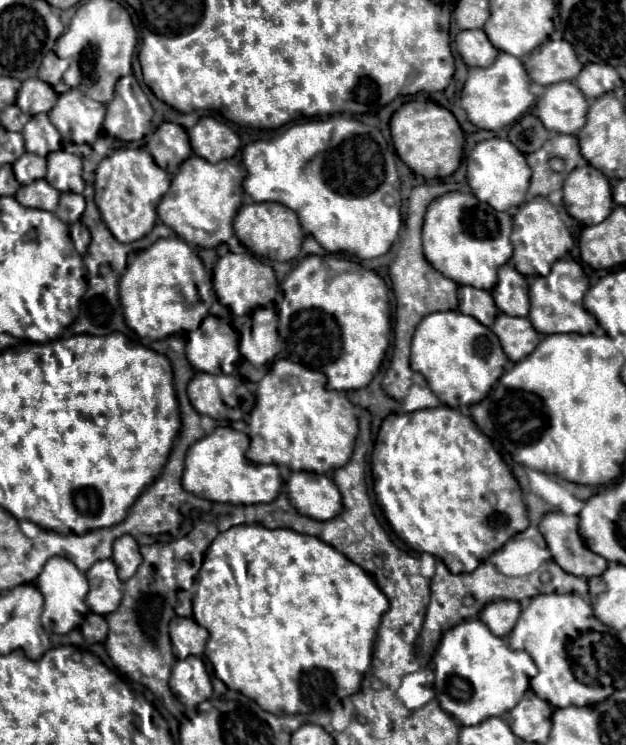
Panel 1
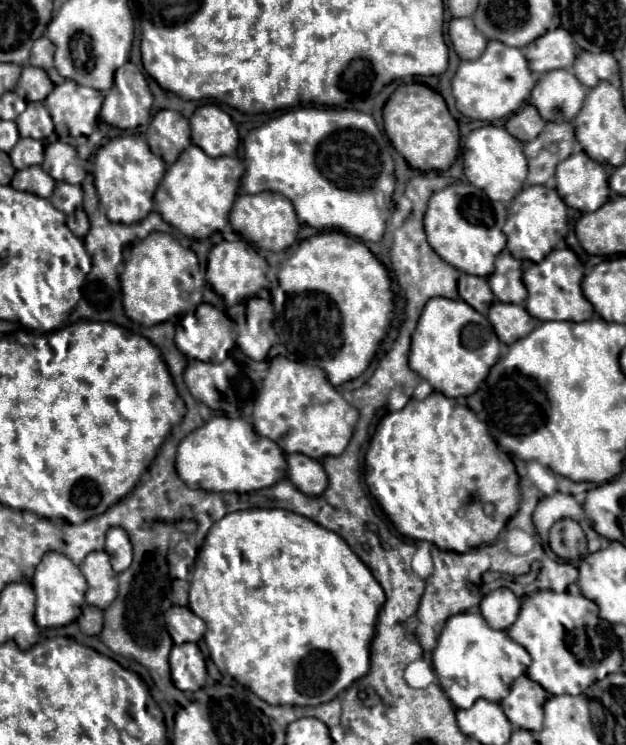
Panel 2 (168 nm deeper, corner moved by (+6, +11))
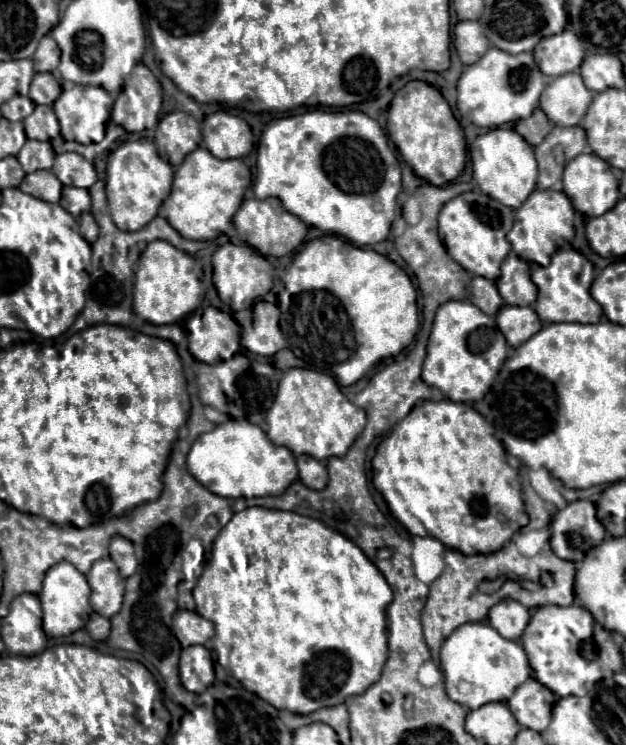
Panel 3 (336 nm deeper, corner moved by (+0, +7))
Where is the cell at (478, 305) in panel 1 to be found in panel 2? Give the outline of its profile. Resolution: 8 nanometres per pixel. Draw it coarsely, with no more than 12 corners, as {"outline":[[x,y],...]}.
{"outline":[[462,275],[458,293],[486,315],[494,293],[484,277]]}

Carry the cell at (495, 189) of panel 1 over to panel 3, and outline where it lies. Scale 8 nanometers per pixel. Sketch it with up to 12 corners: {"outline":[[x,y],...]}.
{"outline":[[498,127],[470,145],[474,181],[502,205],[536,189],[534,147]]}

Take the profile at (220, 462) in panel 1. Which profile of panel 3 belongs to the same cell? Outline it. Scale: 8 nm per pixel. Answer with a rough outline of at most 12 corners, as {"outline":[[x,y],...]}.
{"outline":[[236,419],[194,441],[186,465],[228,499],[280,495],[290,449]]}

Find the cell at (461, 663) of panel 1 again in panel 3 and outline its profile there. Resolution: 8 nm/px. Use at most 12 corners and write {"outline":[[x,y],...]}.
{"outline":[[464,623],[440,651],[466,709],[508,701],[532,675],[520,643]]}

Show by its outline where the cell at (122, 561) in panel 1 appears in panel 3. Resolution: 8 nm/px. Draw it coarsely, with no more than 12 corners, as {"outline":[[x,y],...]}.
{"outline":[[112,537],[110,557],[122,577],[136,571],[134,547],[126,537]]}

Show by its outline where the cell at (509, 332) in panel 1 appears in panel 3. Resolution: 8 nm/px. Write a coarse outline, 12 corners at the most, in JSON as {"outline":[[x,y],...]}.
{"outline":[[504,305],[496,323],[518,347],[542,321],[532,307]]}

